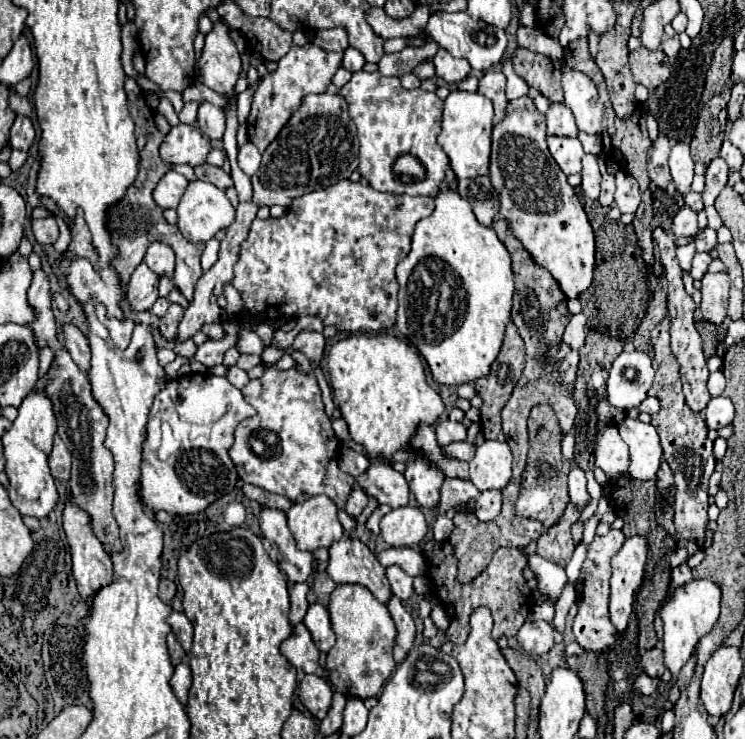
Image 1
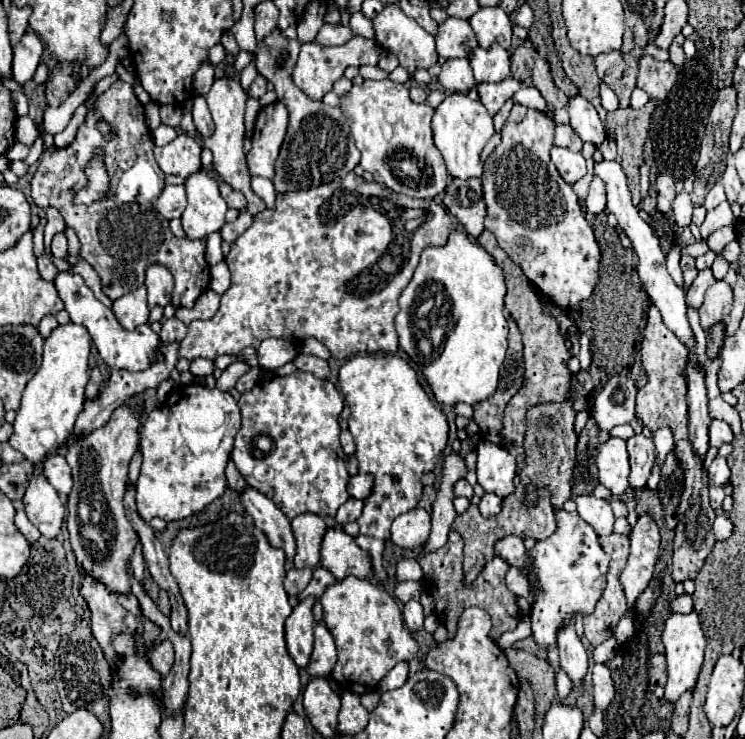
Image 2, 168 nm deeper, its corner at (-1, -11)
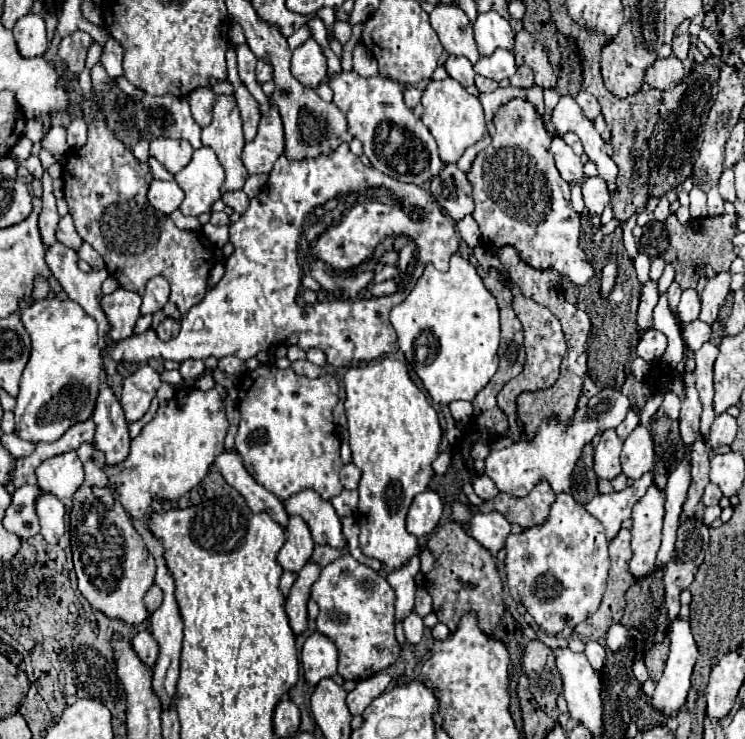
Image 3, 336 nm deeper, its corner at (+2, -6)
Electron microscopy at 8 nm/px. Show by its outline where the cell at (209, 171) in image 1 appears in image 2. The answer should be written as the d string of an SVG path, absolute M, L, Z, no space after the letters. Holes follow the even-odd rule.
M224 181L220 183L220 193L224 197L224 201L228 203L228 207L234 207L238 211L242 211L246 207L246 199L244 195L240 195L240 191L232 191L232 187L228 187Z

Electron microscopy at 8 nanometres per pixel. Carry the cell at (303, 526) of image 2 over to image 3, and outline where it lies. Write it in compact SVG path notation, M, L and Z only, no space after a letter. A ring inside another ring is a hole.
M291 516L289 528L287 528L287 542L277 554L277 562L283 566L283 570L299 572L301 566L309 562L313 554L313 546L315 544L313 544L313 538L305 520L301 516Z

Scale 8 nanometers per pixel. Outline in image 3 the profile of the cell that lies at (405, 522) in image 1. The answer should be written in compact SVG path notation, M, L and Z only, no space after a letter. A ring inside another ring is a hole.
M427 490L423 494L417 494L409 508L405 528L409 530L409 534L423 538L435 530L441 518L441 510L443 510L443 504L437 492Z

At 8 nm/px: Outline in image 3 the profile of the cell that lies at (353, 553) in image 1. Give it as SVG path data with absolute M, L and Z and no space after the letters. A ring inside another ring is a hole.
M313 490L299 492L287 498L283 504L291 516L299 514L307 522L317 546L333 546L337 550L343 550L347 546L341 520L335 514L331 502L321 500Z

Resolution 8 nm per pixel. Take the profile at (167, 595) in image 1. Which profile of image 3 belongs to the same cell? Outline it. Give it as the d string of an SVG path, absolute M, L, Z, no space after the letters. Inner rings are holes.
M153 584L145 594L145 606L149 612L155 612L161 606L161 602L163 602L163 592L157 584Z

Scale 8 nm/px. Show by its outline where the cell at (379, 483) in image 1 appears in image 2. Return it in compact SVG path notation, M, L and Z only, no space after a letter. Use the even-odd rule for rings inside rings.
M354 475L348 481L348 493L356 499L366 499L372 491L372 475Z

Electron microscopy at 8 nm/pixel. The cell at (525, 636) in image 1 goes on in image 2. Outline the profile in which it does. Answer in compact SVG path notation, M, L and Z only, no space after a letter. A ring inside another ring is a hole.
M564 509L558 511L558 529L526 551L532 561L532 573L526 575L530 591L534 595L534 605L530 611L532 637L544 649L556 645L556 635L560 629L574 625L576 615L590 615L606 587L606 571L610 557L598 543L598 533L576 513ZM532 585L538 585L534 589Z

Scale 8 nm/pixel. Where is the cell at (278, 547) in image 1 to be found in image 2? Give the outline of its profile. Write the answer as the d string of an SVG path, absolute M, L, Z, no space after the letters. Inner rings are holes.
M246 485L244 491L240 493L240 501L246 507L246 511L252 515L256 527L266 533L266 537L274 547L284 549L288 561L292 561L296 553L296 543L292 539L294 535L290 519L272 503L272 499L268 499L264 493L256 491L254 487Z

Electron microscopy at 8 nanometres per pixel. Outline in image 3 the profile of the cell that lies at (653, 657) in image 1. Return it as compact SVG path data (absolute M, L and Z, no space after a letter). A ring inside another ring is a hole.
M655 644L645 654L645 664L647 664L647 670L649 670L649 678L655 680L655 682L661 678L661 672L663 672L663 666L665 666L665 658L667 658L667 650L669 650L669 644Z

